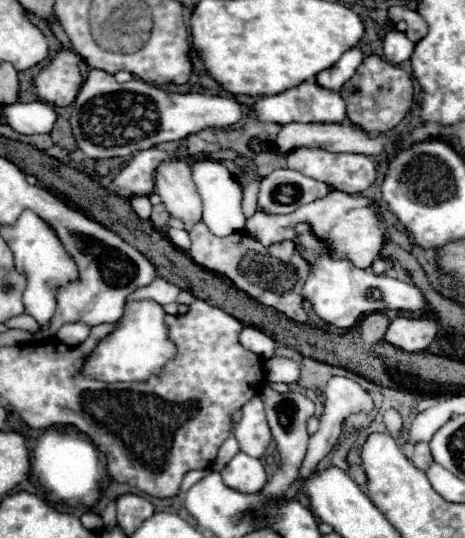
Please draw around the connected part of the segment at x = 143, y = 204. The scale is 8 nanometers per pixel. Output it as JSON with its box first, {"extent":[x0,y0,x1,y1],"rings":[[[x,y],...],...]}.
{"extent":[131,196,151,220],"rings":[[[133,196],[131,198],[131,206],[133,206],[133,210],[137,212],[137,216],[139,218],[143,218],[143,220],[149,220],[151,218],[151,202],[149,202],[149,198],[137,198],[137,196]]]}

